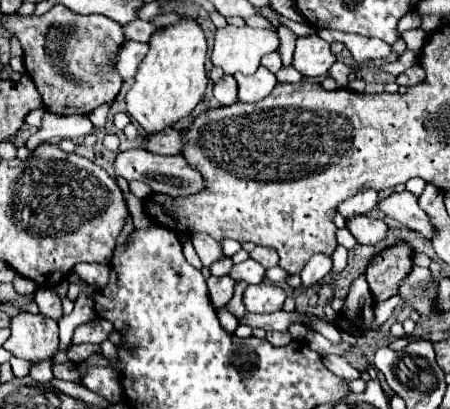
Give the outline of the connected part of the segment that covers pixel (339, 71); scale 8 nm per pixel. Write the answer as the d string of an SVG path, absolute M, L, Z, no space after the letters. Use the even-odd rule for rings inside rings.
M335 62L331 68L329 68L329 76L337 82L337 88L347 88L348 77L352 71L352 68L343 64L343 62Z

